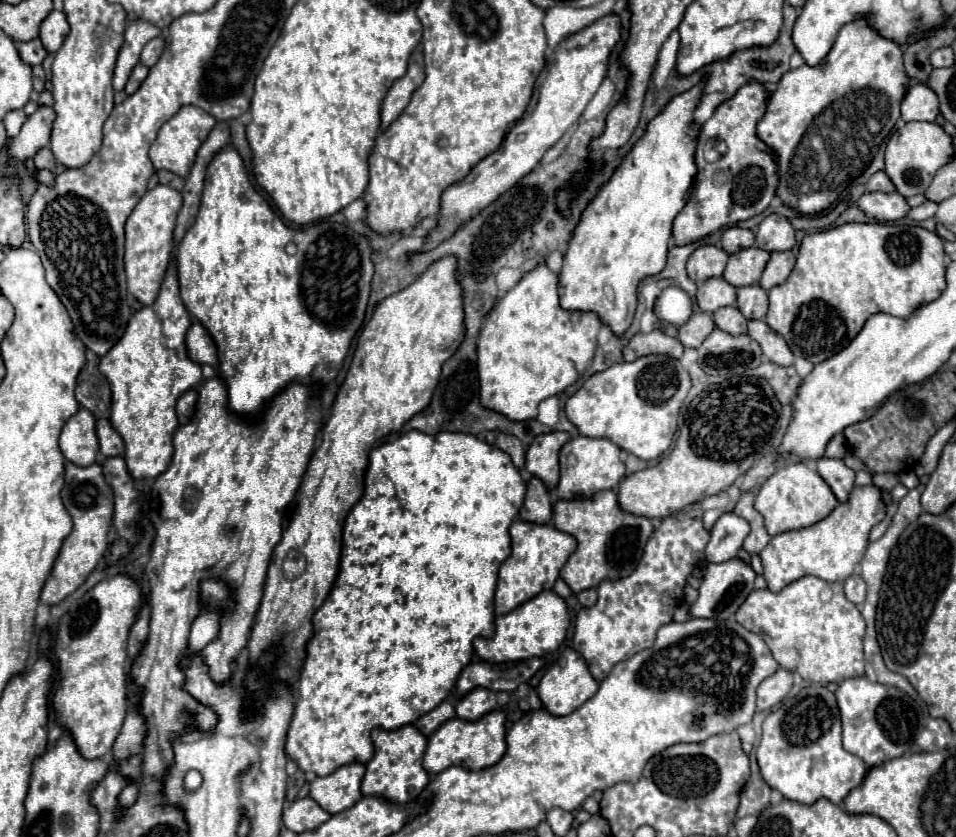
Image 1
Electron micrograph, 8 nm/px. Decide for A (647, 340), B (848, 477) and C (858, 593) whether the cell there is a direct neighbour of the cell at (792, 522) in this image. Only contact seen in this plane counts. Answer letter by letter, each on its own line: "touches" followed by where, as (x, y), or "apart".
A: apart
B: touches (826, 482)
C: apart

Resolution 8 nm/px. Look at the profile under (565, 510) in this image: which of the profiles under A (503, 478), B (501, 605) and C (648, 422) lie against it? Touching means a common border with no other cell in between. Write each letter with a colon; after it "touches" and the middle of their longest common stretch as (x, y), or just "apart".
A: apart
B: touches (574, 549)
C: apart

